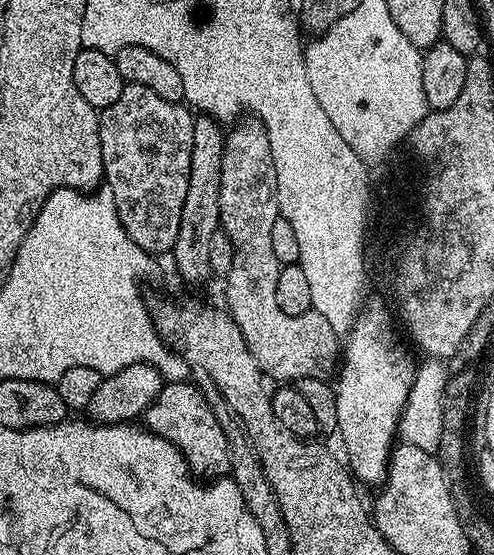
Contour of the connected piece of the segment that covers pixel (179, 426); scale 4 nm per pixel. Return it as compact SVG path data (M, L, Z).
M191 381L165 382L162 392L144 411L142 422L153 434L170 440L184 453L185 458L216 458L221 471L228 472L232 468L232 455L228 448L228 441L222 432L220 422L214 412L208 407L204 394Z

